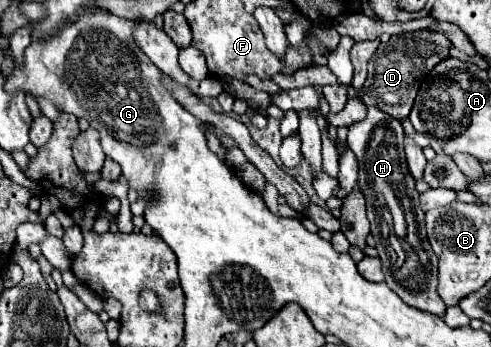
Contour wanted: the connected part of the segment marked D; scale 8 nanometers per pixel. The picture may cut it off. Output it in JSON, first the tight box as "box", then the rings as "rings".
{"box":[362,31,452,119],"rings":[[[412,31],[392,35],[390,41],[380,43],[380,47],[368,63],[368,77],[362,89],[362,103],[366,107],[378,107],[394,119],[406,119],[424,77],[434,69],[434,65],[450,57],[450,49],[452,43],[446,39],[446,35],[436,31]]]}

